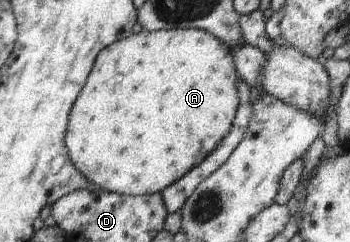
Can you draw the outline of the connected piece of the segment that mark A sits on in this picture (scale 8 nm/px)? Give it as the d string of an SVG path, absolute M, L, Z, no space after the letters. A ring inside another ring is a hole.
M196 28L158 30L153 32L142 30L138 34L132 34L120 41L111 43L96 56L86 83L80 90L80 95L76 98L69 113L65 144L68 155L72 160L72 165L87 180L94 181L96 185L100 185L100 189L107 192L127 196L161 193L163 189L166 189L169 185L184 177L191 169L200 165L222 143L222 139L230 133L239 104L238 89L236 89L238 80L238 72L236 71L230 48L217 37L210 35L210 33L204 30Z

